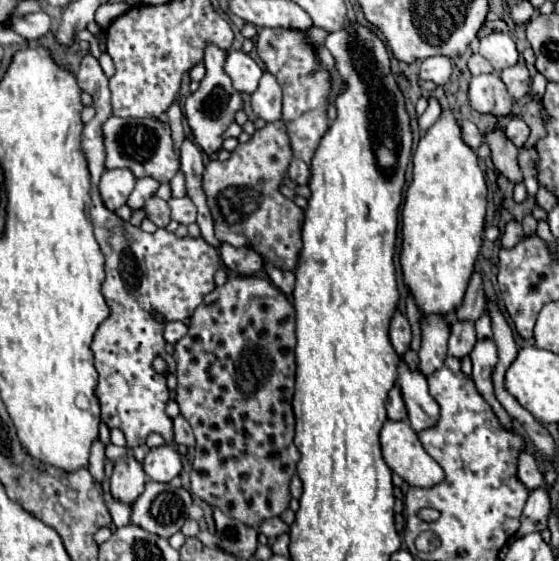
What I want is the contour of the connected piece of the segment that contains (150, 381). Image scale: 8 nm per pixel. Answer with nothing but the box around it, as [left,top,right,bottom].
[77,55,221,447]

